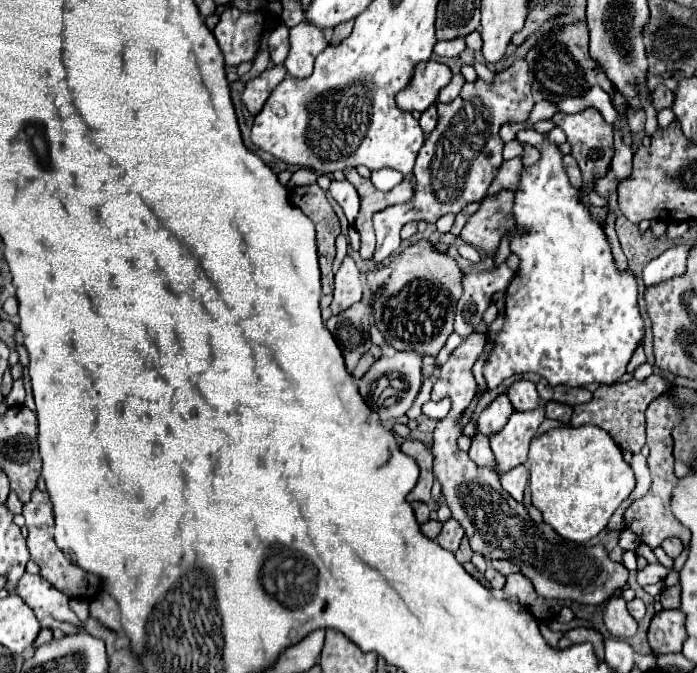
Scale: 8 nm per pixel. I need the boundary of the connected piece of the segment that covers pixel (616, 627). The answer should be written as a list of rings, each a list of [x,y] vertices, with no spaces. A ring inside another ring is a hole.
[[[612,597],[604,609],[604,623],[606,629],[618,639],[630,639],[638,631],[638,623],[626,609],[626,601]]]

